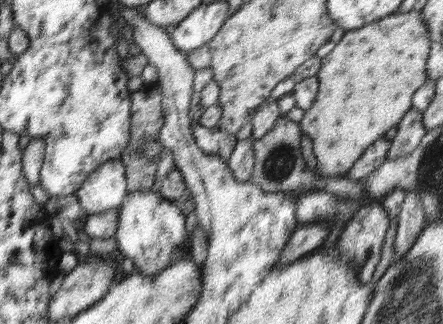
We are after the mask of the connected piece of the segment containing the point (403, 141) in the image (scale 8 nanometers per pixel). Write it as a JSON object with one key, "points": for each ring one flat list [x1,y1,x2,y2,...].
{"points":[[411,107,401,118,397,126,397,134,390,140,391,148,387,159,395,159,408,156,421,142,423,135,427,132,423,127,422,112]]}

